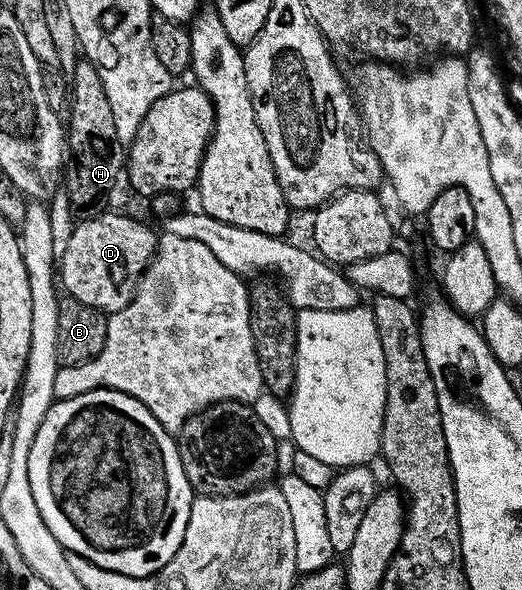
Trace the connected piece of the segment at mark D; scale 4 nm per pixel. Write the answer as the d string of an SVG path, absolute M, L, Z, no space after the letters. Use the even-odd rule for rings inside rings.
M108 213L76 222L65 253L57 261L57 275L61 280L62 290L70 298L81 301L85 305L93 305L104 313L120 311L125 309L125 305L129 305L129 301L135 296L135 287L139 279L147 270L151 258L155 256L157 246L156 232L151 232L141 220L130 219L123 214Z

